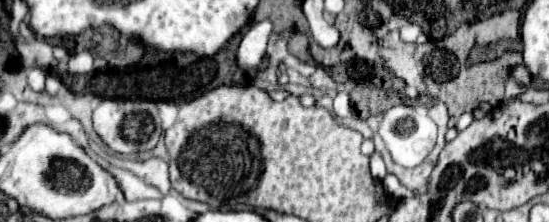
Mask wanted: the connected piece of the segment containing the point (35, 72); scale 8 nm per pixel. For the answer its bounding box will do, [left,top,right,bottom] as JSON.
[29,67,45,91]

